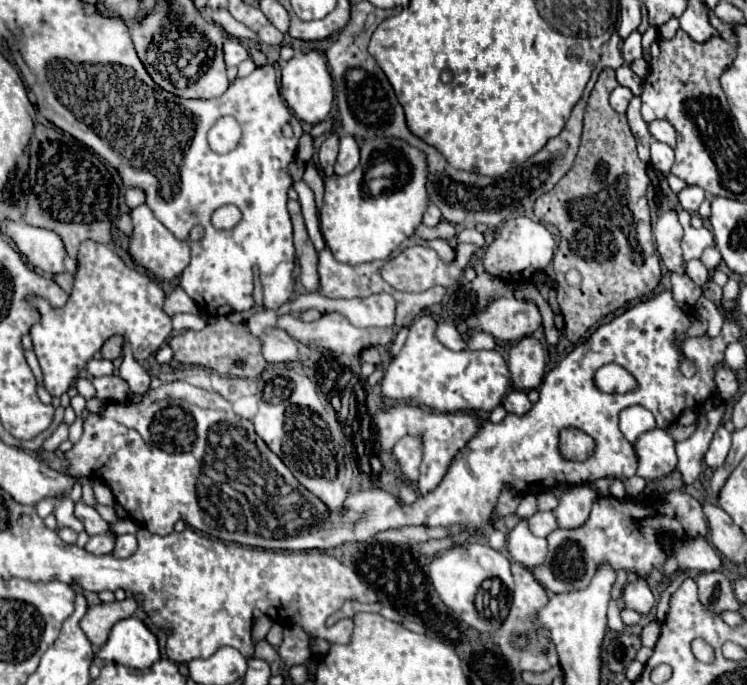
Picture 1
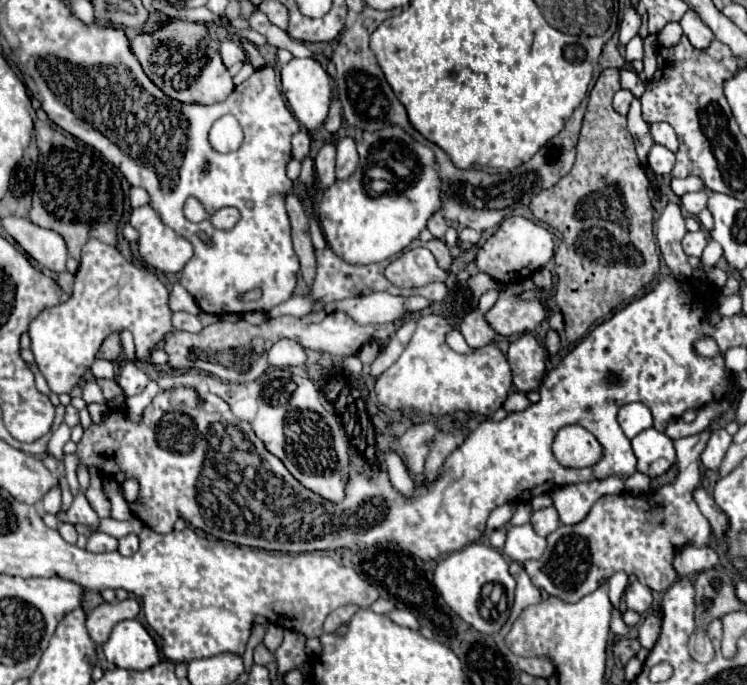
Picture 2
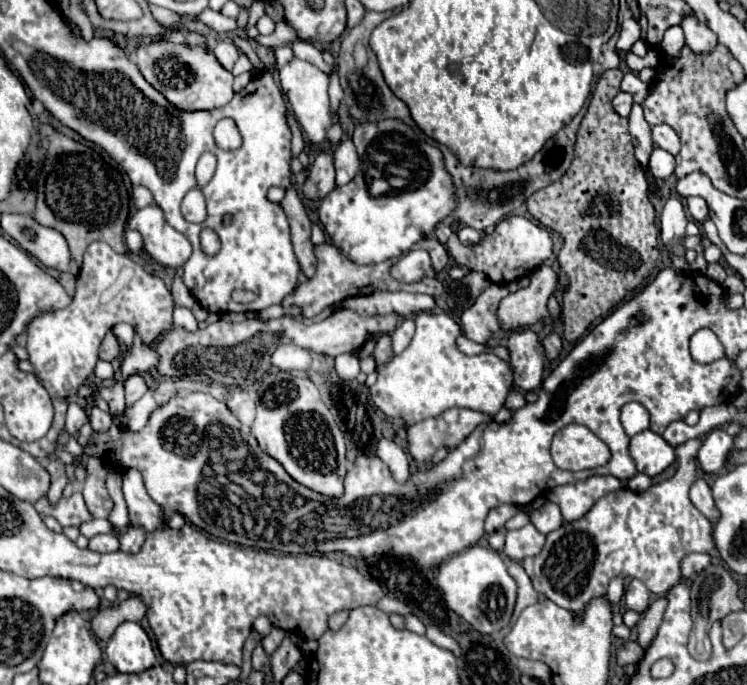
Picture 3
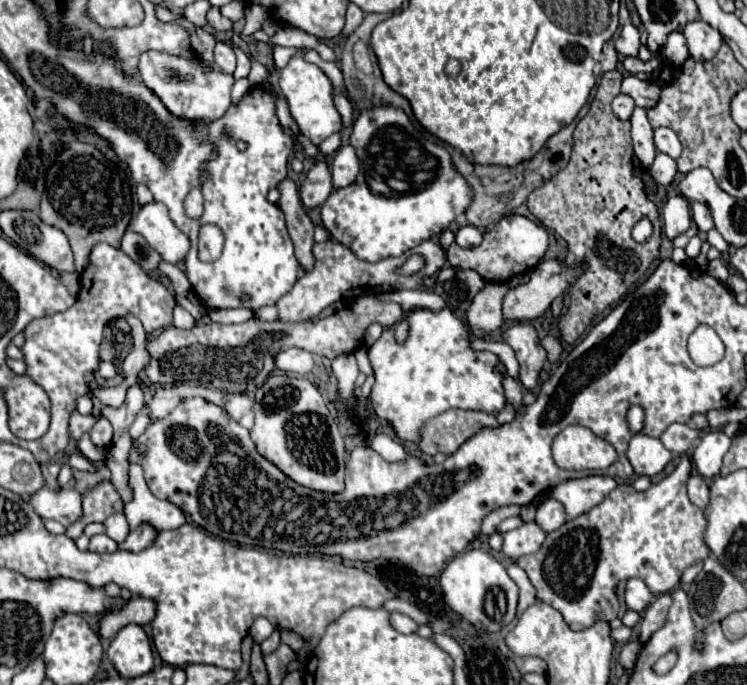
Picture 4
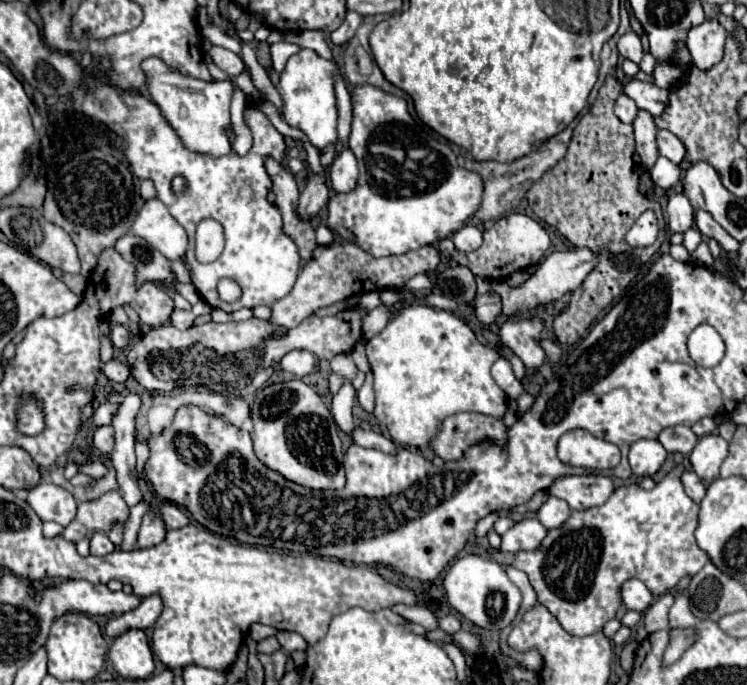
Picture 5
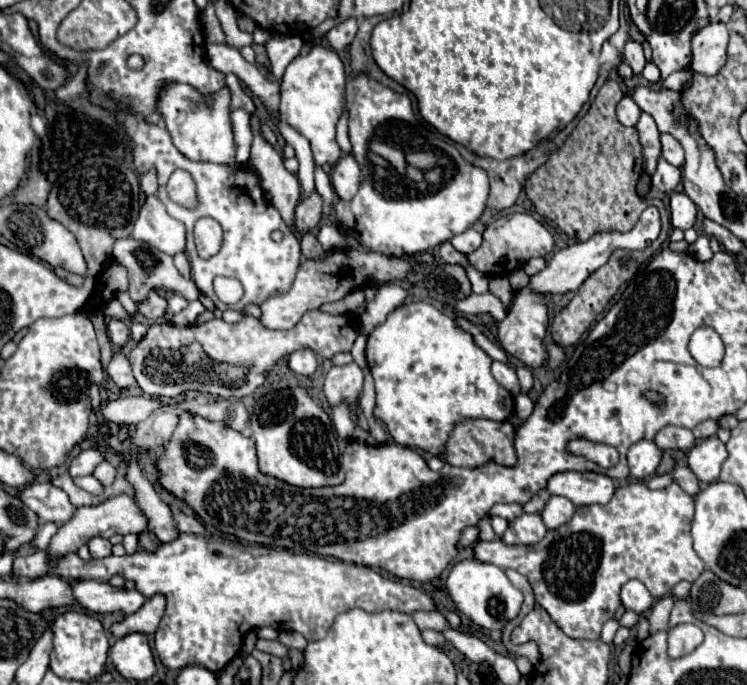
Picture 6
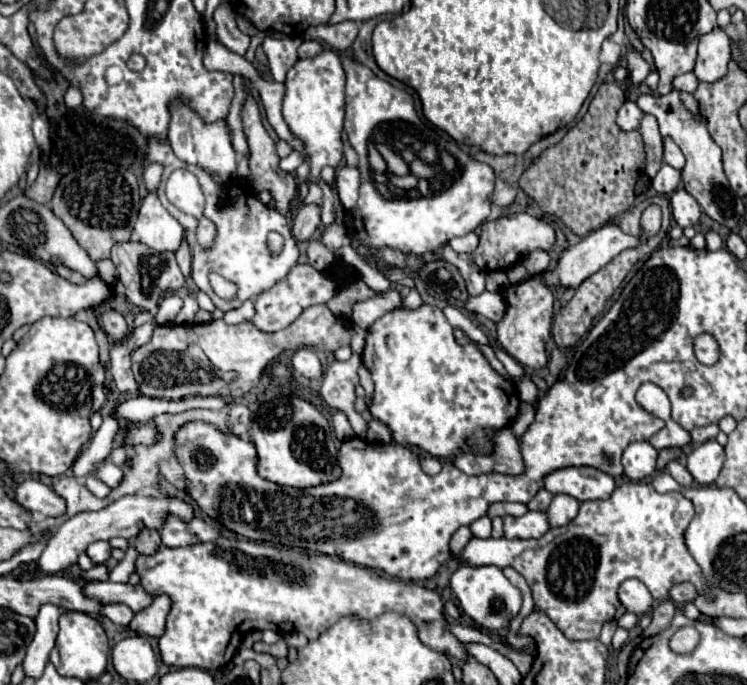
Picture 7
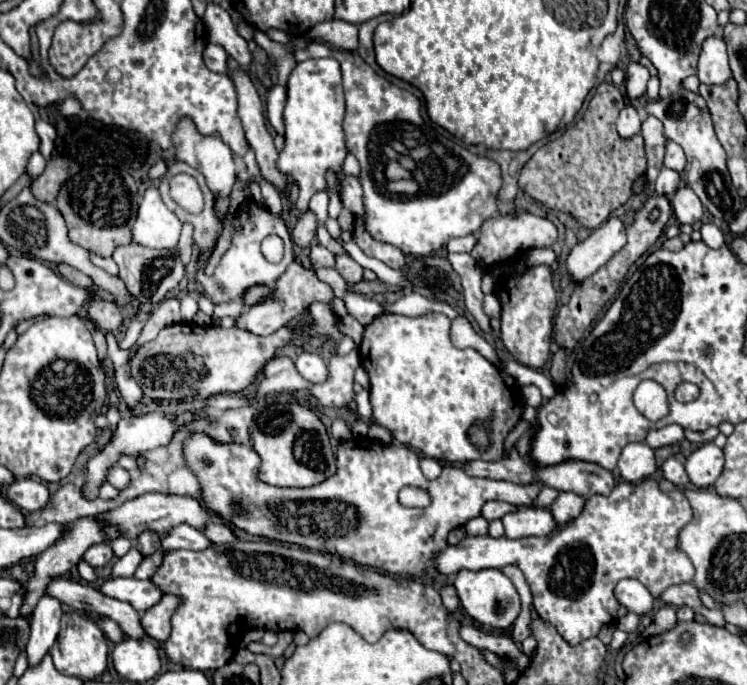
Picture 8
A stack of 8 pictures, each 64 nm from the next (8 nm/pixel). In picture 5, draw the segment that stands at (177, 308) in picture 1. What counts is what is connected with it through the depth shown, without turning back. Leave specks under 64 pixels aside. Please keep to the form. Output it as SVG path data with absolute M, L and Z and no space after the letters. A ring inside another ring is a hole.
M176 260L176 262L172 264L172 278L174 278L176 282L182 282L182 284L188 284L188 282L190 282L188 268L186 268L186 264L184 264L182 260Z

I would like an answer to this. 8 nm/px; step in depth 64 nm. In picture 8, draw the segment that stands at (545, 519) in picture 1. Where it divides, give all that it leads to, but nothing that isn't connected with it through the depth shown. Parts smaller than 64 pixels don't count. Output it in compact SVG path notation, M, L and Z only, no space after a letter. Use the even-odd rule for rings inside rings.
M560 492L560 496L550 506L550 512L554 516L556 526L564 526L564 522L574 520L582 508L584 508L584 498L572 492Z

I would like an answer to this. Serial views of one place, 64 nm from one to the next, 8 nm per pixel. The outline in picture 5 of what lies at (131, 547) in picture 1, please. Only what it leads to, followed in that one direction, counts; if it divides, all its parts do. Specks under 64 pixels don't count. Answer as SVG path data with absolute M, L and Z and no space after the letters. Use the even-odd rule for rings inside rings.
M146 514L142 518L142 526L138 530L138 538L136 538L136 546L138 548L150 548L154 544L160 544L164 540L164 524L158 516L154 514Z

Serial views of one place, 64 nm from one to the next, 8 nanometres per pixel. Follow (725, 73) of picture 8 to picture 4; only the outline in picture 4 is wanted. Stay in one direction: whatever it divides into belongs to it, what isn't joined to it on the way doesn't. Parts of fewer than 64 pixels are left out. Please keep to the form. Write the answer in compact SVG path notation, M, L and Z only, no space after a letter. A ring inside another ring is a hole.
M702 20L688 22L684 26L684 36L688 40L688 50L690 50L692 58L696 58L696 60L712 58L712 54L716 54L722 44L720 32L712 30L712 26L708 26Z

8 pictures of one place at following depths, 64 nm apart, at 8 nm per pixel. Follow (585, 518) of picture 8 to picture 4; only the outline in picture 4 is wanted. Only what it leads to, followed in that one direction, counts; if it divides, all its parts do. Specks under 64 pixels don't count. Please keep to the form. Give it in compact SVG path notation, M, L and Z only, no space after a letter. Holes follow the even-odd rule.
M688 454L682 456L676 470L666 476L662 482L652 484L646 492L636 492L630 484L616 486L598 506L580 518L566 520L558 530L550 532L536 554L518 558L516 564L528 572L530 582L538 590L538 598L548 602L556 610L564 614L564 620L572 630L584 630L592 626L598 618L612 620L618 614L618 598L614 588L628 578L640 578L652 594L668 594L676 586L680 586L680 576L684 568L694 564L696 560L706 560L710 548L704 542L706 516L704 512L688 500L686 482L692 472L692 460Z

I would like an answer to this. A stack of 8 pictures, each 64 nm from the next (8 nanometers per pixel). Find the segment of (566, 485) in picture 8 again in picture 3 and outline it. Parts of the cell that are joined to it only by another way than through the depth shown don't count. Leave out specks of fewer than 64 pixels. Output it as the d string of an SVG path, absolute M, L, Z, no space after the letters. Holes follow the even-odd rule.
M592 476L568 486L552 488L546 498L560 506L560 512L566 522L580 520L596 500L622 488L622 482L614 476Z

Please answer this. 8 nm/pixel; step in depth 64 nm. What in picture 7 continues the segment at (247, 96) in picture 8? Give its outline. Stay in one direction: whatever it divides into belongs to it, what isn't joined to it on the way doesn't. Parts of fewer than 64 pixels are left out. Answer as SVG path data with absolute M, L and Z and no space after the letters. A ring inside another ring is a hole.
M248 96L248 102L242 108L240 116L242 116L244 134L248 138L248 148L250 148L250 180L252 180L252 186L256 186L256 190L270 190L270 194L272 194L272 198L276 202L276 210L286 216L290 212L290 208L292 208L292 202L296 200L296 194L298 194L296 178L292 174L280 170L280 166L278 166L280 164L280 156L276 154L276 144L272 142L272 138L264 130L256 100L252 96Z

